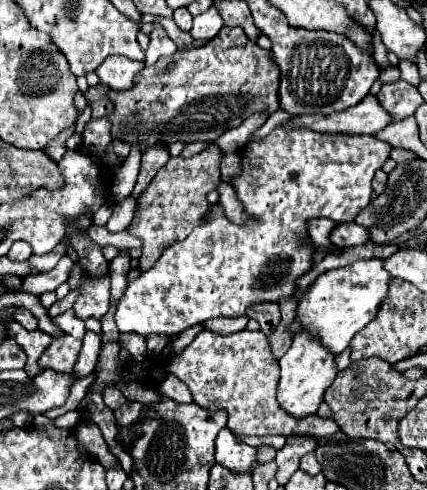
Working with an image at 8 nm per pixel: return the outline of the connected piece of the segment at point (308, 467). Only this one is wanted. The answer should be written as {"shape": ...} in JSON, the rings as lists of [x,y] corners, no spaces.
{"shape":[[[309,452],[309,454],[305,454],[301,458],[301,470],[305,470],[307,474],[319,474],[321,472],[321,466],[319,466],[319,462],[315,458],[315,452]]]}

